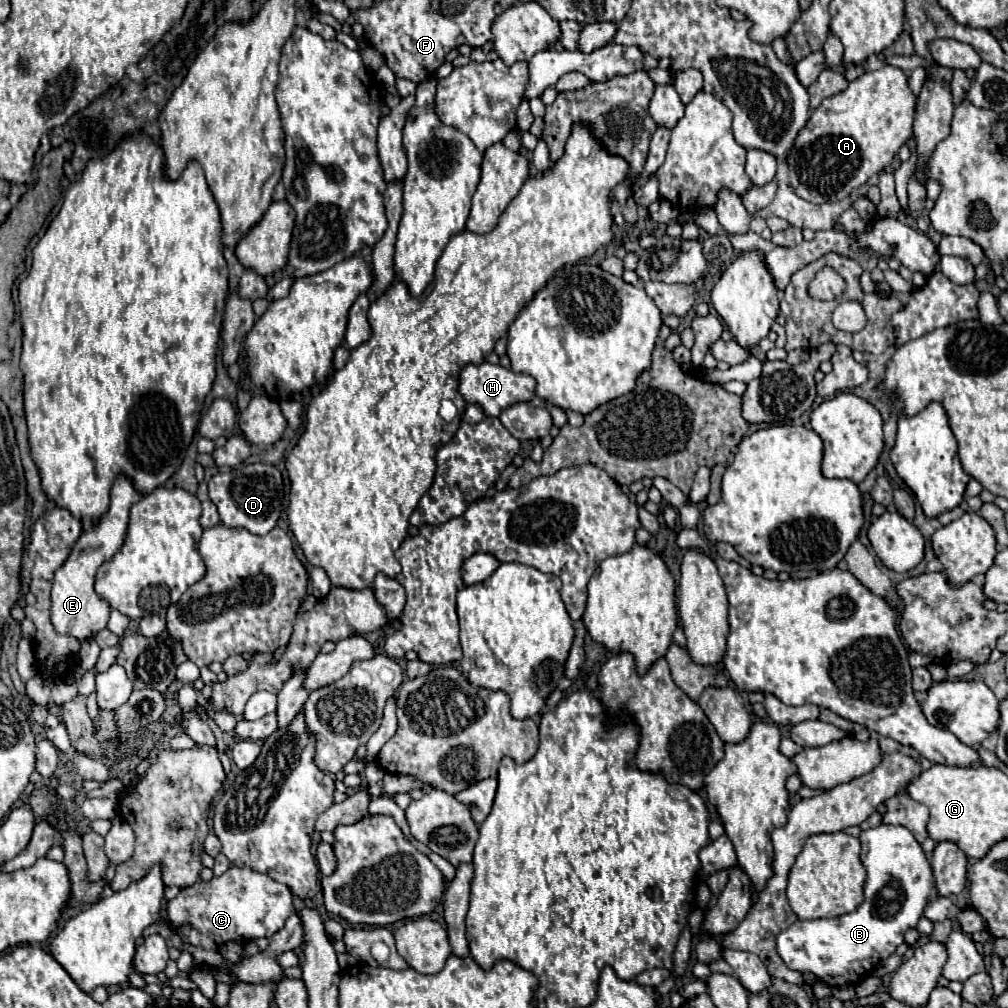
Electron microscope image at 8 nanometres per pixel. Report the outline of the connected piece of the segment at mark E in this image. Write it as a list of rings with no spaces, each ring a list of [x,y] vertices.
[[[120,475],[112,487],[112,493],[110,493],[108,513],[90,531],[84,531],[80,535],[80,539],[72,547],[68,559],[64,561],[64,565],[54,573],[50,619],[58,633],[64,633],[64,635],[84,641],[84,639],[96,637],[98,631],[106,629],[110,607],[96,595],[94,577],[96,577],[98,567],[102,563],[110,561],[110,557],[114,557],[114,553],[118,553],[118,549],[122,549],[122,541],[126,539],[130,509],[140,499],[142,499],[142,495],[134,489],[132,481],[124,475]]]

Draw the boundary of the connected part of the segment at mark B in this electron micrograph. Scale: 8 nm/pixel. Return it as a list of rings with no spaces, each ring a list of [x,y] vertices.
[[[882,823],[862,831],[860,843],[860,861],[868,875],[864,901],[858,909],[834,919],[798,919],[776,937],[776,951],[788,969],[814,973],[830,987],[856,985],[858,979],[864,979],[880,961],[888,959],[896,947],[904,943],[904,933],[918,925],[928,893],[934,887],[930,863],[908,829]]]

